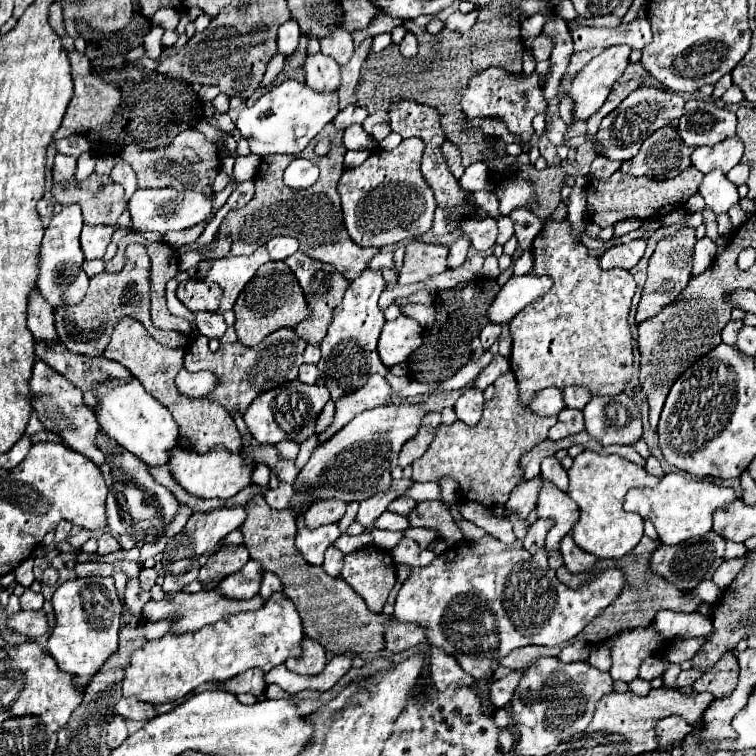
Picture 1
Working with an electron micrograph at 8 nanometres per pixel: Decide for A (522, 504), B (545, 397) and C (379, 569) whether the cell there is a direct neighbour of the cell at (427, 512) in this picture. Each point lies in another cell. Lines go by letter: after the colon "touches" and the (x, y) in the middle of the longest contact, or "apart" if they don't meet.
A: apart
B: apart
C: apart

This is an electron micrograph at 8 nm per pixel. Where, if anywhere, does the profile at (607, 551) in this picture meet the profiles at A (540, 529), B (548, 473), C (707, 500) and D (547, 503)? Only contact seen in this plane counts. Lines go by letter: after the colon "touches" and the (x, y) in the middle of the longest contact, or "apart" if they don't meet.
A: apart
B: touches (567, 480)
C: touches (628, 492)
D: touches (577, 508)

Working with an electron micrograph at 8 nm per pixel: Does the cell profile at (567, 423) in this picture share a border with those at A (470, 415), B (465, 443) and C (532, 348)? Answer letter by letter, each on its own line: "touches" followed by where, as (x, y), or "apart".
A: apart
B: touches (551, 427)
C: apart

